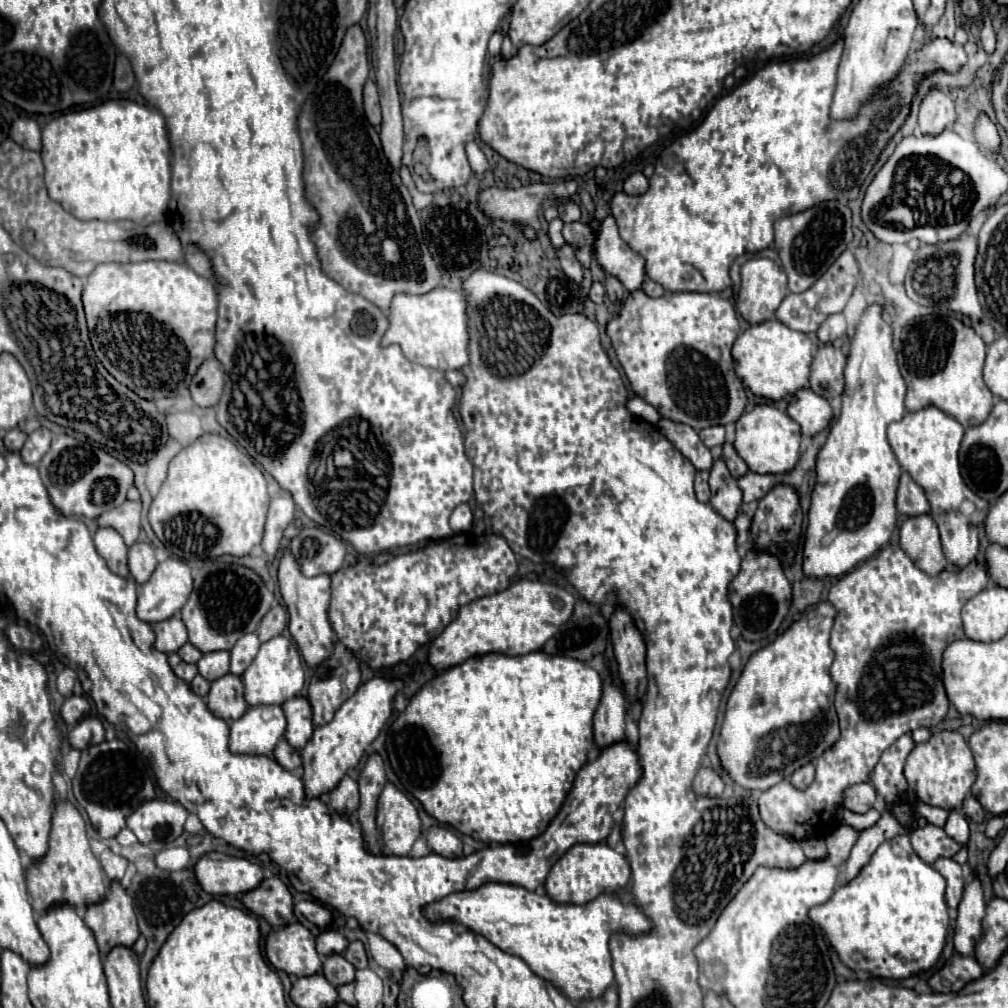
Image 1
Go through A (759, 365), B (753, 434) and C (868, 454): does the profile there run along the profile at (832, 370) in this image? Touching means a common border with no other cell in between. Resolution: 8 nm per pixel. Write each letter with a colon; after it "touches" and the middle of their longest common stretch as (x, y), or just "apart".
A: touches (810, 365)
B: apart
C: touches (843, 375)

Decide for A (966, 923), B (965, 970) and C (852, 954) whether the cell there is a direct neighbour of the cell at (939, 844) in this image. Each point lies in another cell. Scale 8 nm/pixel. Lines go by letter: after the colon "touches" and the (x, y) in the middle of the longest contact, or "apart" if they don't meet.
A: apart
B: apart
C: touches (915, 851)

